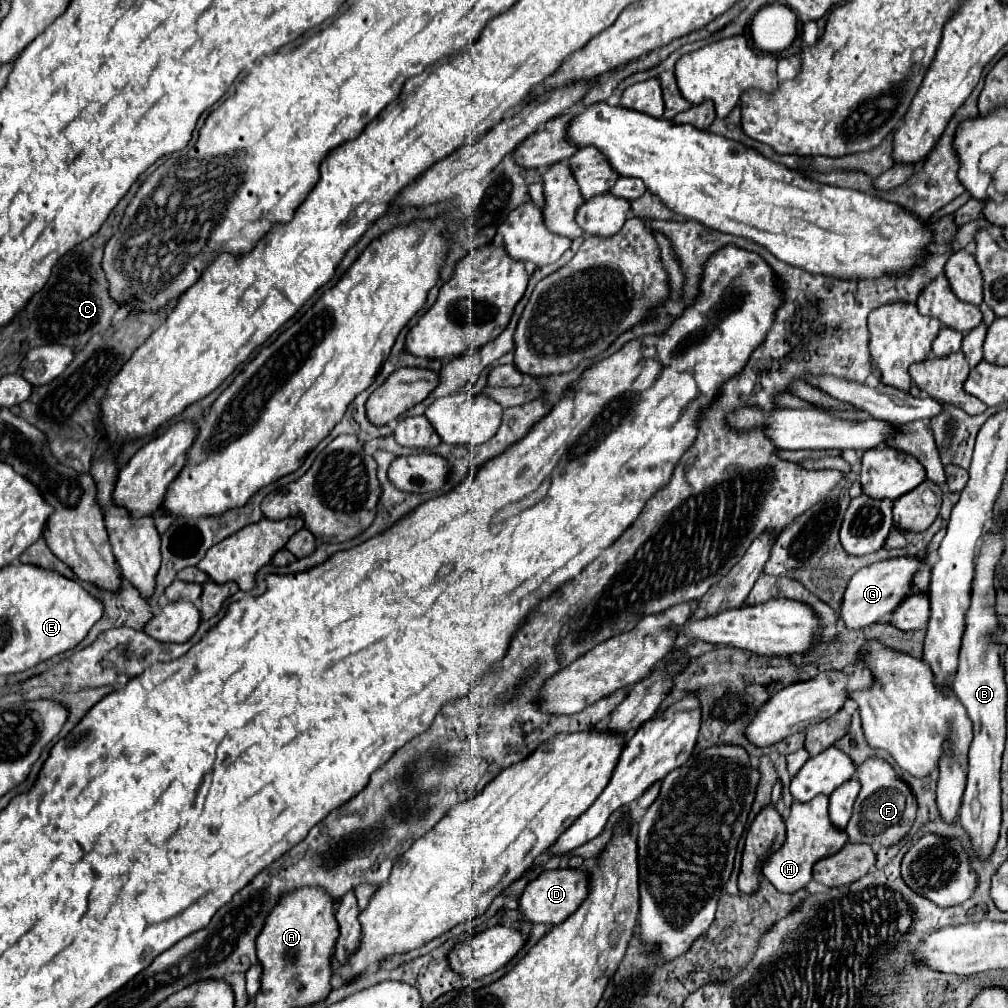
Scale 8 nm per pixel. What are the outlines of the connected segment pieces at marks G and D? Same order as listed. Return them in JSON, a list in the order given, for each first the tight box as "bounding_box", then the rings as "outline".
[{"bounding_box":[839,556,923,630],"outline":[[[919,556],[913,558],[891,558],[883,562],[875,562],[871,566],[861,568],[859,572],[853,574],[851,582],[847,584],[847,590],[843,594],[841,610],[839,610],[839,620],[849,630],[859,630],[875,622],[887,622],[893,614],[893,610],[903,602],[907,592],[911,590],[911,580],[917,568],[923,564]]]},{"bounding_box":[519,868,589,924],"outline":[[[565,868],[565,870],[545,870],[539,874],[539,878],[531,880],[521,898],[519,898],[519,908],[523,912],[523,916],[529,920],[529,922],[535,922],[535,924],[561,924],[563,920],[567,920],[569,914],[573,914],[581,902],[587,898],[589,894],[589,874],[581,868]]]}]

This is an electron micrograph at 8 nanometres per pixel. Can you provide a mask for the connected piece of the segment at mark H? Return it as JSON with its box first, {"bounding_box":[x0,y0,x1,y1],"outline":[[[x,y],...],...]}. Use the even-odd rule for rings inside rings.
{"bounding_box":[761,796,847,894],"outline":[[[815,796],[811,802],[793,802],[791,804],[791,816],[787,818],[787,840],[783,842],[783,846],[773,852],[761,866],[763,876],[779,890],[779,892],[787,892],[793,894],[797,890],[801,890],[809,880],[811,880],[811,868],[817,860],[827,858],[835,852],[839,852],[845,842],[847,836],[843,830],[837,830],[831,820],[829,820],[829,812],[827,812],[827,796]]]}

